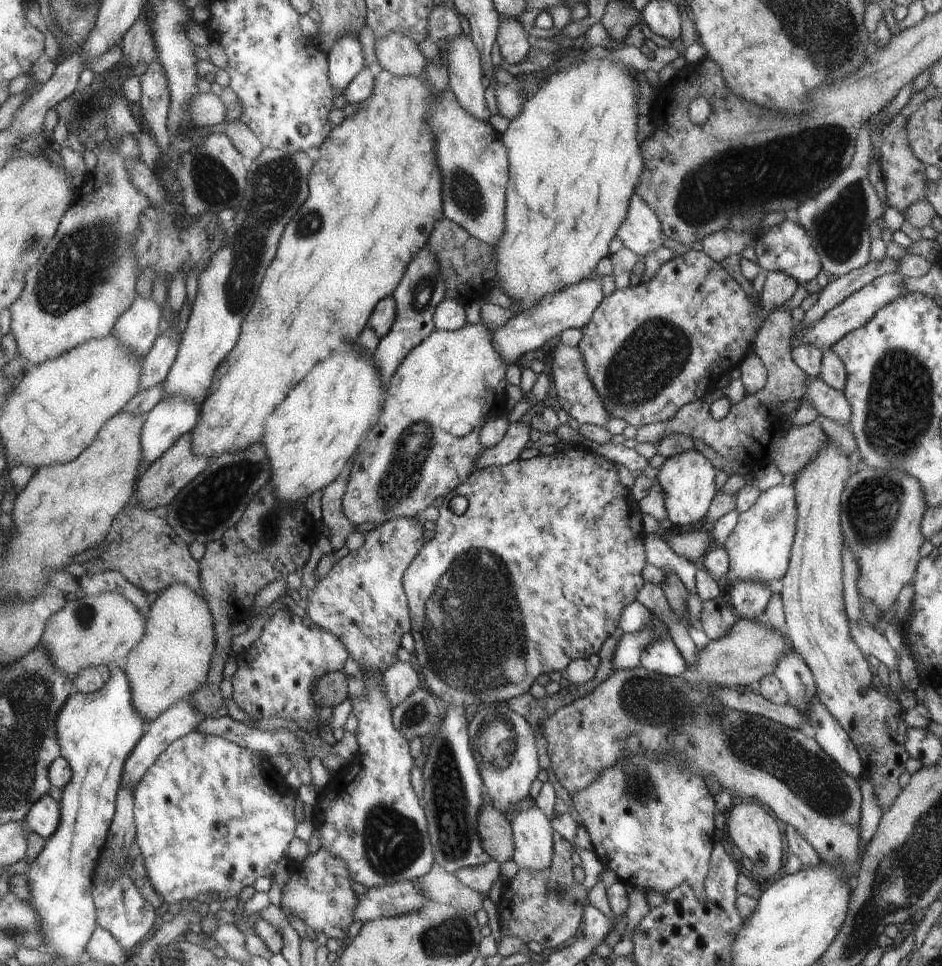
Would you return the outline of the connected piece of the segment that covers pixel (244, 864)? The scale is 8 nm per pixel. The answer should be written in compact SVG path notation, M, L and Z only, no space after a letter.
M193 732L173 742L137 786L135 816L137 840L141 844L139 852L167 904L181 904L181 900L191 904L225 902L227 898L237 898L243 888L253 886L259 878L273 878L277 874L281 858L285 858L291 842L297 838L293 806L295 798L289 796L287 786L281 780L273 784L263 760L249 748L241 748L219 736Z

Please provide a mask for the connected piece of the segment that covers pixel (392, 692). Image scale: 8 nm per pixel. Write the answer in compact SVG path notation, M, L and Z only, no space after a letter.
M395 662L385 672L385 684L387 684L385 692L389 692L389 698L395 704L399 704L419 688L421 678L419 678L419 672L411 666L411 662Z

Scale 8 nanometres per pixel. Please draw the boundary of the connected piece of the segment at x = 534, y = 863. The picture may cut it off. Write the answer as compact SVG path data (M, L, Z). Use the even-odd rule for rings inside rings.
M537 804L527 806L513 818L513 836L517 844L515 864L519 868L547 868L553 860L555 836L553 820Z

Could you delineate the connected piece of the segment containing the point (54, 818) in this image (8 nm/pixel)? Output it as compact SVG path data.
M51 796L37 802L37 806L33 806L31 814L27 814L29 830L47 842L55 836L61 822L63 822L63 808Z

